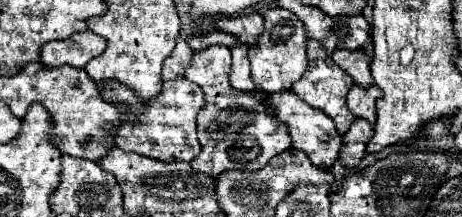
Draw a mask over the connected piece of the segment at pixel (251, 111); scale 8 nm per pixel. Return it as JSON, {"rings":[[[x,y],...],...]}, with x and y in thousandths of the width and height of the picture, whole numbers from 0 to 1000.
{"rings":[[[461,207],[444,235],[422,244],[409,318],[400,327],[400,355],[426,382],[444,429],[444,493],[431,512],[426,567],[435,705],[413,742],[413,770],[457,816],[470,816],[474,797],[500,779],[569,779],[569,760],[578,760],[595,714],[630,677],[630,622],[621,613],[621,576],[613,576],[600,539],[582,521],[574,447],[556,456],[552,429],[517,429],[517,410],[500,410],[496,346],[500,235],[478,207]]]}

